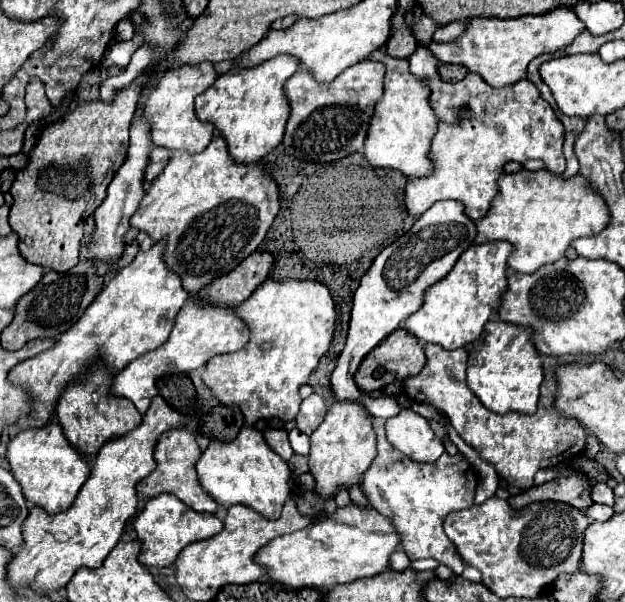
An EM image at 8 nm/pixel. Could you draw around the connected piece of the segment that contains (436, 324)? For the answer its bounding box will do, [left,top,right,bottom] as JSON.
[402,242,512,350]

